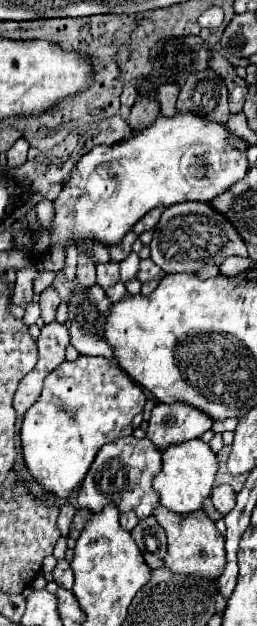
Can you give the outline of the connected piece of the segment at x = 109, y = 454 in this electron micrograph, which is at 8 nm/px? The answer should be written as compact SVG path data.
M126 436L104 444L78 490L78 506L100 514L106 504L114 504L120 514L134 512L140 520L146 520L154 512L156 504L160 504L160 496L152 488L152 480L160 474L160 470L162 454L148 438L138 440L134 436Z

